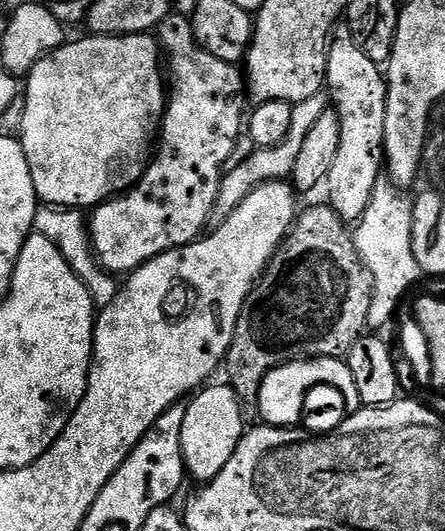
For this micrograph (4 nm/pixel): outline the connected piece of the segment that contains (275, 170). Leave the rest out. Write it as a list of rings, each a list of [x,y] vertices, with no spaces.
[[[324,92],[310,96],[310,100],[295,103],[292,108],[290,132],[286,132],[286,140],[277,146],[262,146],[253,149],[251,151],[253,154],[249,158],[242,159],[236,167],[233,165],[221,177],[220,191],[212,209],[211,221],[216,224],[225,222],[230,216],[230,212],[234,212],[234,208],[238,208],[238,204],[242,204],[242,200],[246,200],[246,196],[250,196],[250,192],[254,192],[254,188],[267,182],[282,182],[291,179],[294,163],[298,160],[299,150],[302,148],[302,143],[306,141],[310,128],[314,128],[314,123],[322,117],[322,112],[326,112],[329,108],[330,99]]]

